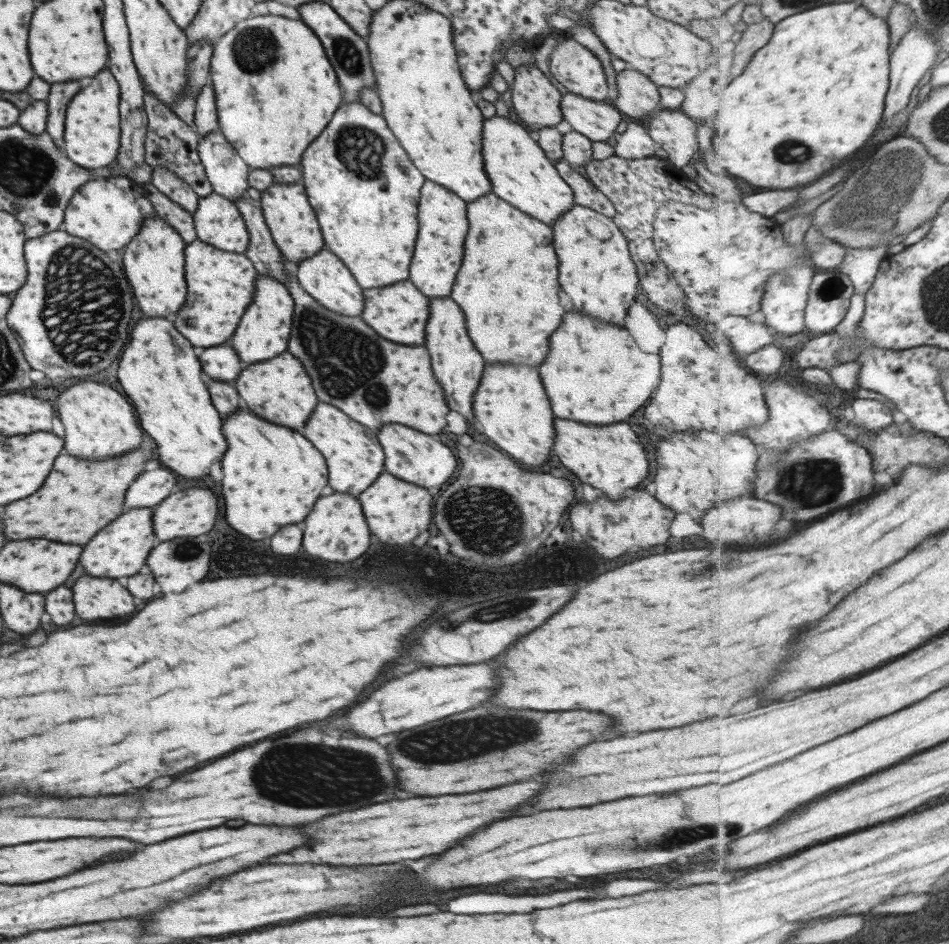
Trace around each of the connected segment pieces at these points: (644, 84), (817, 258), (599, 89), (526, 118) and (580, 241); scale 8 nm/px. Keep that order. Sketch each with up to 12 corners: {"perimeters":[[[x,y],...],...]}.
{"perimeters":[[[635,70],[616,74],[611,106],[641,118],[661,108],[657,85]],[[810,228],[804,244],[821,270],[837,269],[845,248]],[[568,38],[548,60],[568,93],[606,102],[599,59]],[[533,64],[514,70],[513,114],[528,130],[562,120],[559,91]],[[612,219],[553,224],[571,310],[624,328],[638,276]]]}

